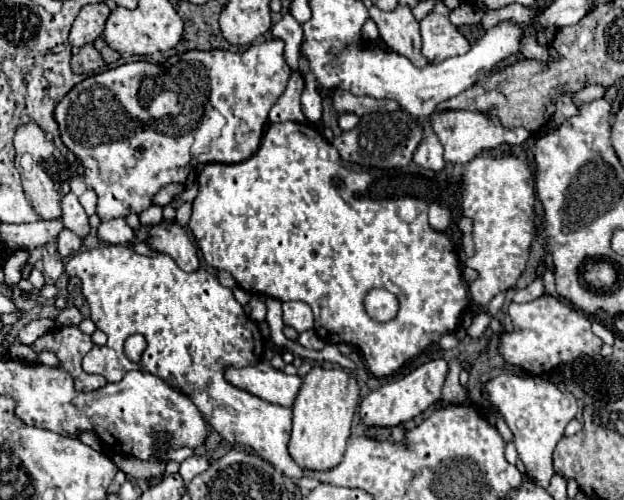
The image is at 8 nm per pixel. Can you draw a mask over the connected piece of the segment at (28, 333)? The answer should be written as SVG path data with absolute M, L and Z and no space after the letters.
M41 318L29 322L21 332L19 332L17 338L21 344L31 345L35 342L35 338L39 338L41 334L47 334L49 330L55 330L56 324L53 320L47 318Z

